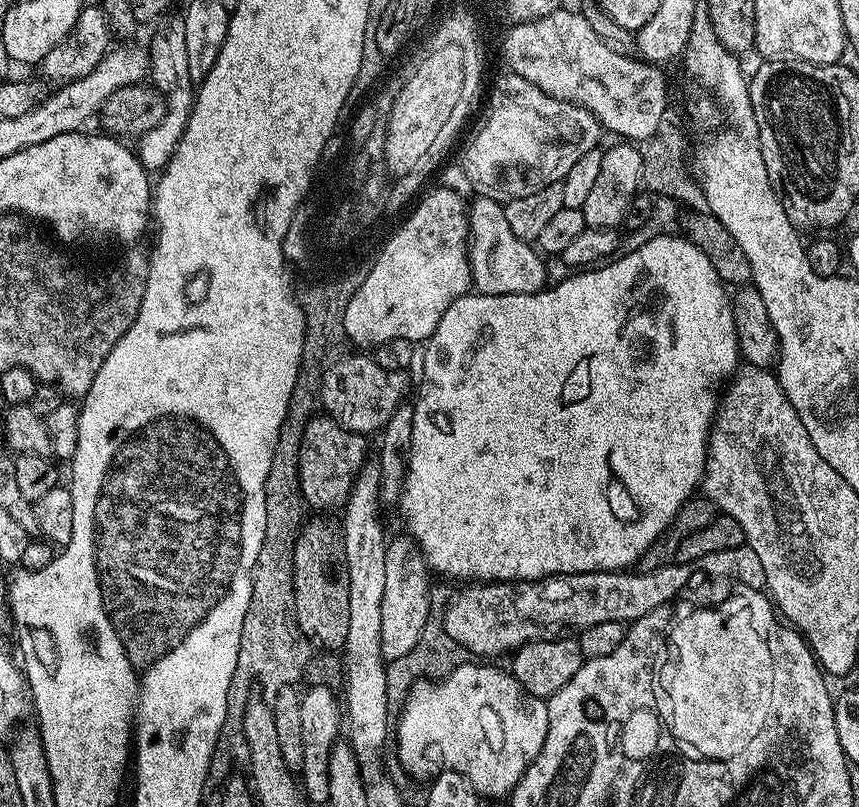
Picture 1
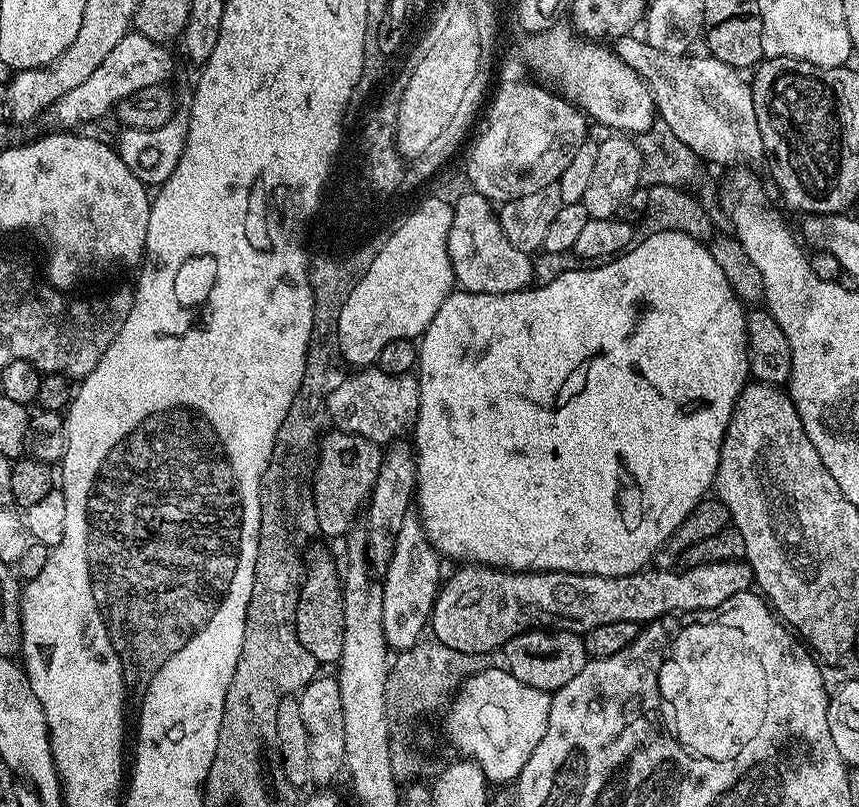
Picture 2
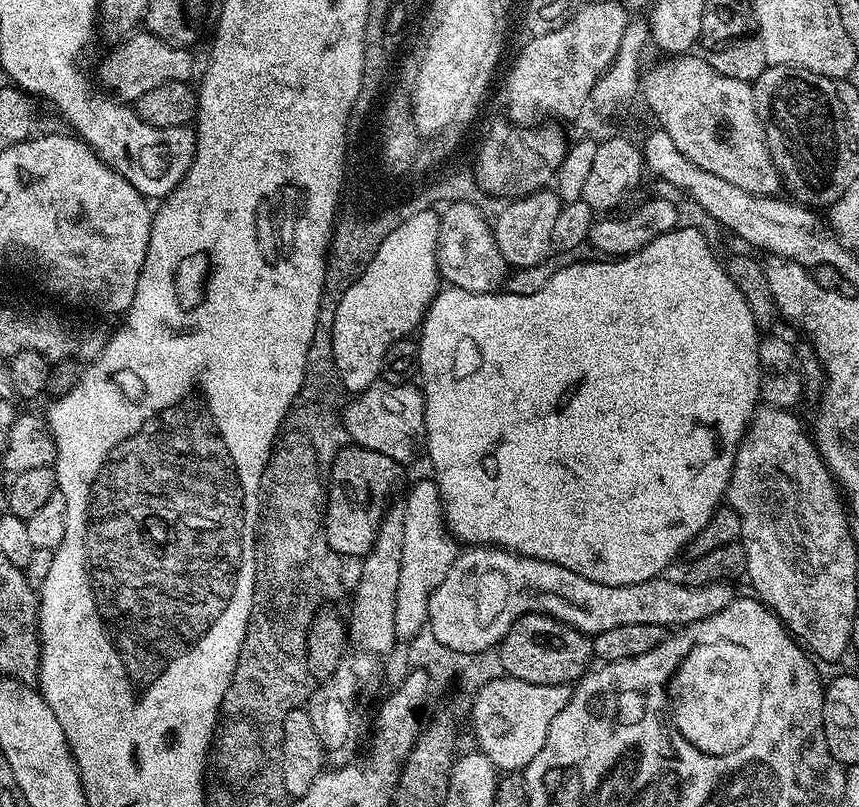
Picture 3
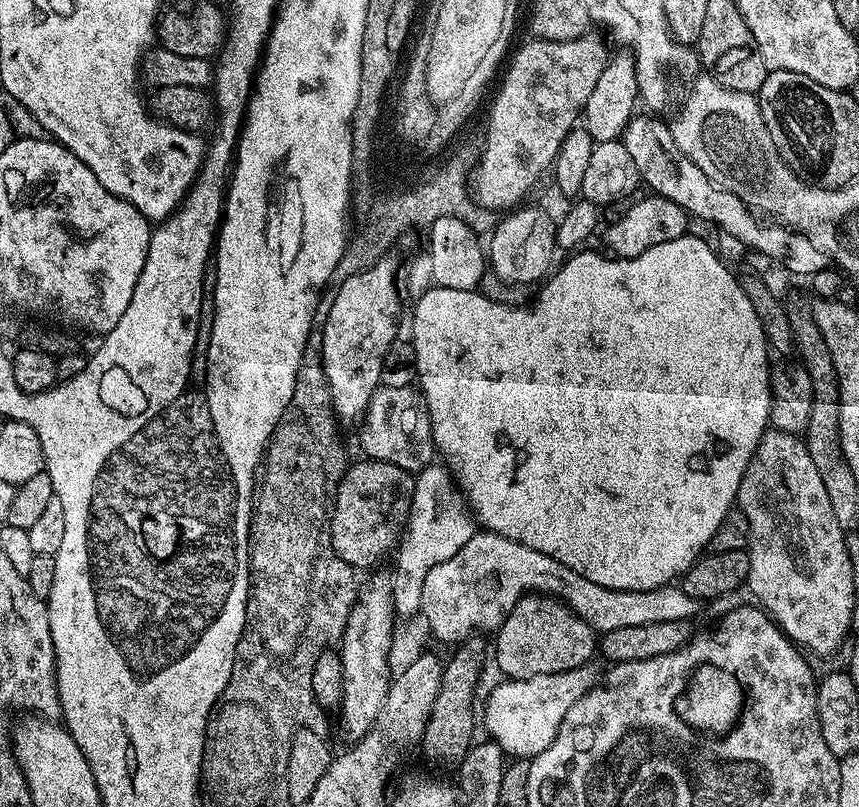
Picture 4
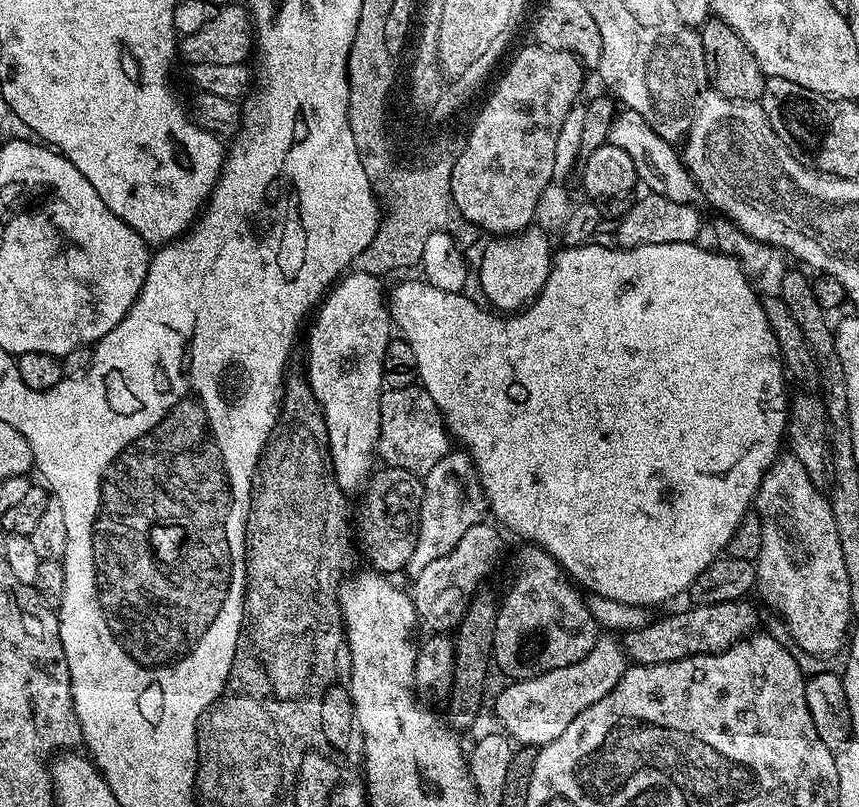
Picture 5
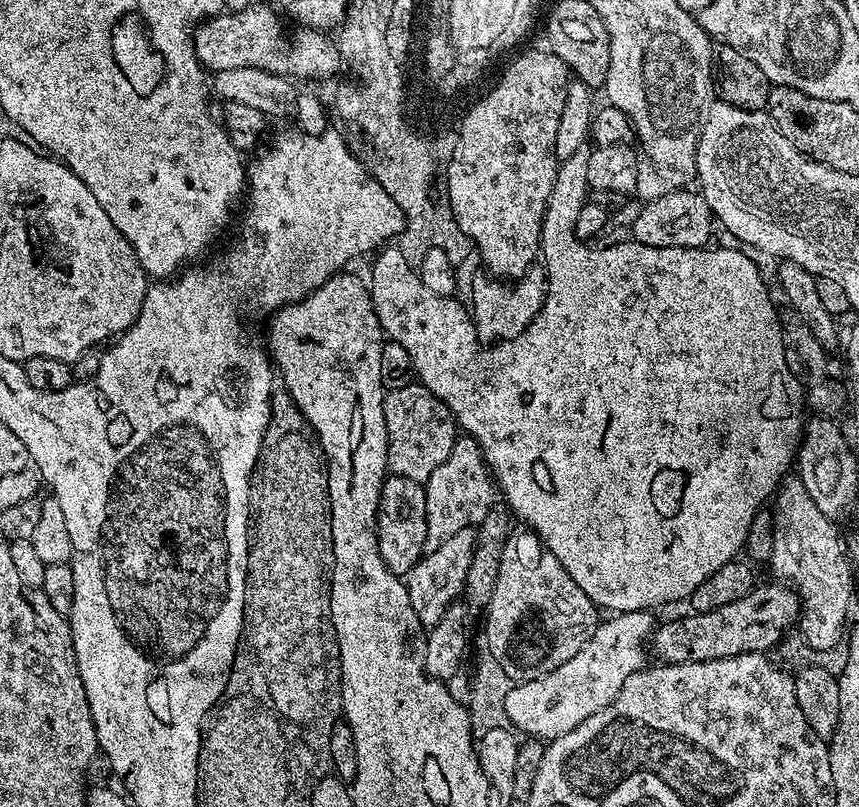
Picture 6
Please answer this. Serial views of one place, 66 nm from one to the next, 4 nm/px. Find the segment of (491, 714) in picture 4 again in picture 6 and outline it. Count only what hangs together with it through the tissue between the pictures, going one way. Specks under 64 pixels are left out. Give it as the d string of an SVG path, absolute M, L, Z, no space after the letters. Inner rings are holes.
M648 610L613 615L608 618L612 620L605 619L597 626L590 642L570 662L562 662L562 666L537 680L517 683L506 694L508 724L521 733L524 731L525 737L551 742L562 734L570 734L574 726L582 726L598 710L606 710L618 698L618 690L622 690L626 678L645 667L646 638L654 631L652 616Z

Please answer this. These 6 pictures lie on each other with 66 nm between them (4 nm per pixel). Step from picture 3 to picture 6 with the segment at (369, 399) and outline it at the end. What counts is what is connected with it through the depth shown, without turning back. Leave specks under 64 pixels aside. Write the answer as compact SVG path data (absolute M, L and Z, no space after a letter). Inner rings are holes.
M413 382L384 393L384 417L388 435L388 467L395 475L425 482L449 458L458 437L451 410L428 387Z

